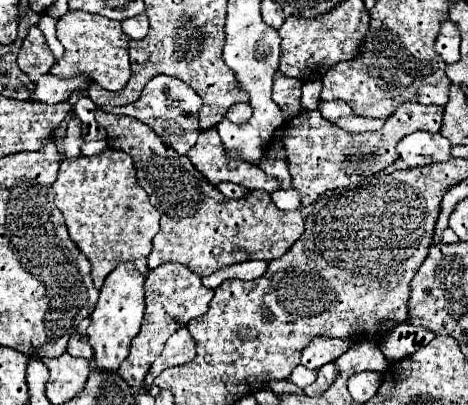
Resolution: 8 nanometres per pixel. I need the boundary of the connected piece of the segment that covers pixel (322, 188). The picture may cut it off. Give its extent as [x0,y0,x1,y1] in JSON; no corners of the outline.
[281,103,443,205]

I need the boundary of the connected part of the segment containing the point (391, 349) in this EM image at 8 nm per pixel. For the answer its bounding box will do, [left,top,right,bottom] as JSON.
[381,323,435,361]

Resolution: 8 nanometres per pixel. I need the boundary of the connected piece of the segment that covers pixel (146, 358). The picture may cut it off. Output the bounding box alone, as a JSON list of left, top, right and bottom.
[117,263,213,387]

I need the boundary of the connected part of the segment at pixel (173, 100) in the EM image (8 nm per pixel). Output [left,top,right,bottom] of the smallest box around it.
[101,75,203,153]

